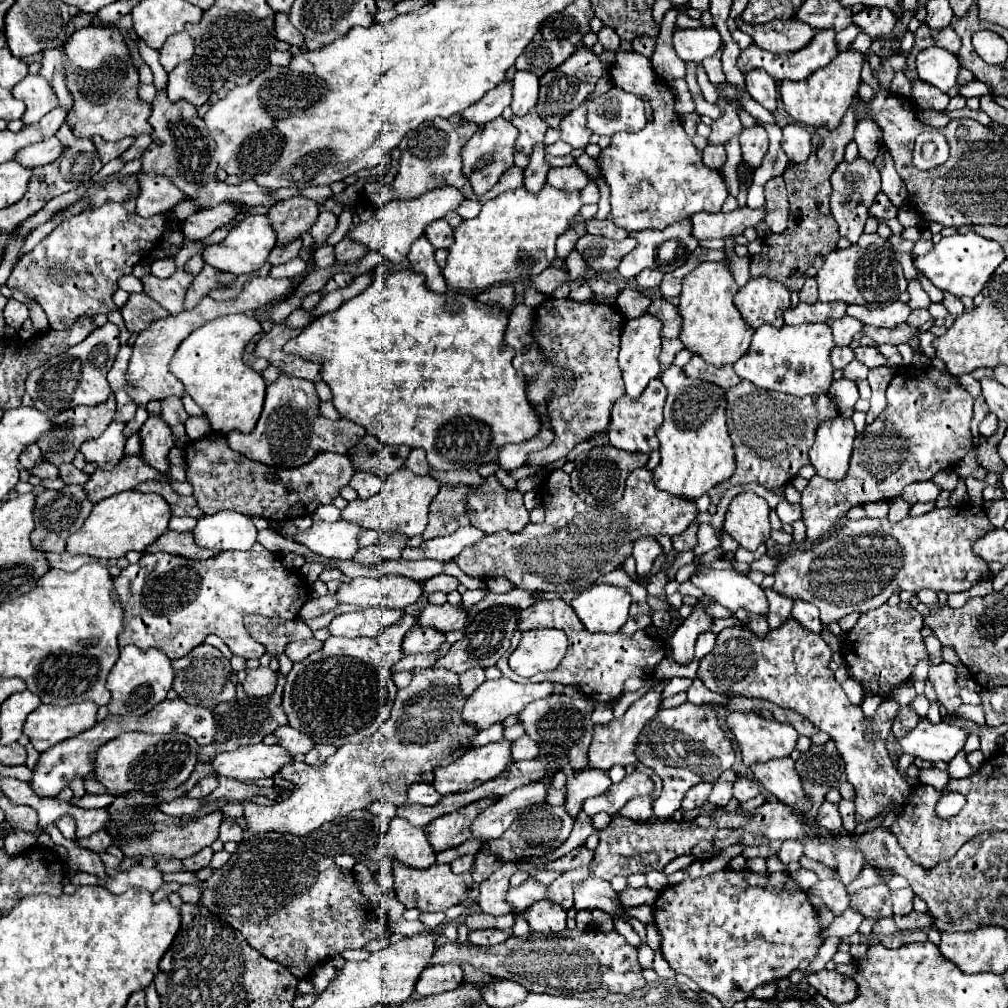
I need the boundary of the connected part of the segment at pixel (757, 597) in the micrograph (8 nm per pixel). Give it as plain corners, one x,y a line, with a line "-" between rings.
698,570
690,576
690,582
706,596
712,596
724,608
736,612
740,606
756,614
768,612
764,590
754,584
746,574
730,570

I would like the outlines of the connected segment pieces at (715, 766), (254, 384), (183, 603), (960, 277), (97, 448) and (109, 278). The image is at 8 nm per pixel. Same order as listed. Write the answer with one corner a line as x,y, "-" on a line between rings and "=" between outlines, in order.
684,702
678,708
662,710
654,720
642,730
636,756
638,760
652,768
662,778
662,794
654,802
654,816
658,820
668,820
682,804
686,792
700,782
714,782
718,776
732,768
734,748
726,732
720,728
716,718
716,704
690,704
=
246,314
220,316
194,330
178,346
170,362
170,372
184,384
192,400
204,410
214,432
228,434
232,430
240,430
242,434
248,434
260,418
266,384
262,374
254,372
242,360
246,344
260,330
260,324
=
260,544
252,546
246,552
220,552
218,556
208,560
190,560
160,552
142,554
142,558
136,564
130,564
120,572
118,578
114,578
114,590
124,608
124,632
118,636
118,644
134,644
140,650
158,648
164,654
172,656
172,660
186,656
192,648
202,644
204,636
208,634
220,636
232,654
238,654
242,658
260,658
266,652
266,648
248,634
244,626
244,614
260,612
262,616
294,620
302,604
308,600
306,578
302,574
294,576
290,570
284,568
278,556
274,556
=
966,232
966,234
954,234
948,238
942,238
938,244
934,244
934,248
928,254
918,256
914,260
914,266
922,270
940,290
948,290
958,298
962,296
974,298
976,294
982,292
992,272
1004,260
1006,260
1006,254
1002,252
1002,246
998,242
988,240
976,232
=
112,422
106,432
94,440
86,440
82,444
80,452
86,456
86,460
96,462
100,468
112,468
124,458
124,446
126,446
126,436
124,436
124,422
=
132,194
126,202
106,202
98,208
86,208
58,224
32,252
16,262
6,282
8,288
36,296
52,330
64,330
82,316
116,310
112,294
118,288
118,278
130,274
134,264
156,248
170,216
170,210
150,218
136,216
136,198

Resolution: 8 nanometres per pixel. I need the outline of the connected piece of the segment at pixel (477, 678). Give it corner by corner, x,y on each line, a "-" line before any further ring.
470,668
464,674
460,674
460,690
464,696
470,696
482,682
486,680
484,668

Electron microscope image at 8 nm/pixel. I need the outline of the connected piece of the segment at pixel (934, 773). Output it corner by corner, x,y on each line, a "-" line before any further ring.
938,768
921,769
919,772
919,780
922,784
933,786
934,778
950,778
946,770
938,770

